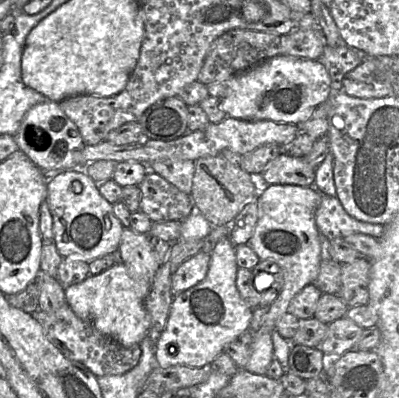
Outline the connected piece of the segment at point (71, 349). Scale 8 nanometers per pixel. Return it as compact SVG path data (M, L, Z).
M67 303L53 312L44 312L38 306L31 314L41 323L50 342L69 359L84 364L97 377L125 373L140 361L142 350L139 344L122 346L112 337L98 331L90 322L80 319Z

